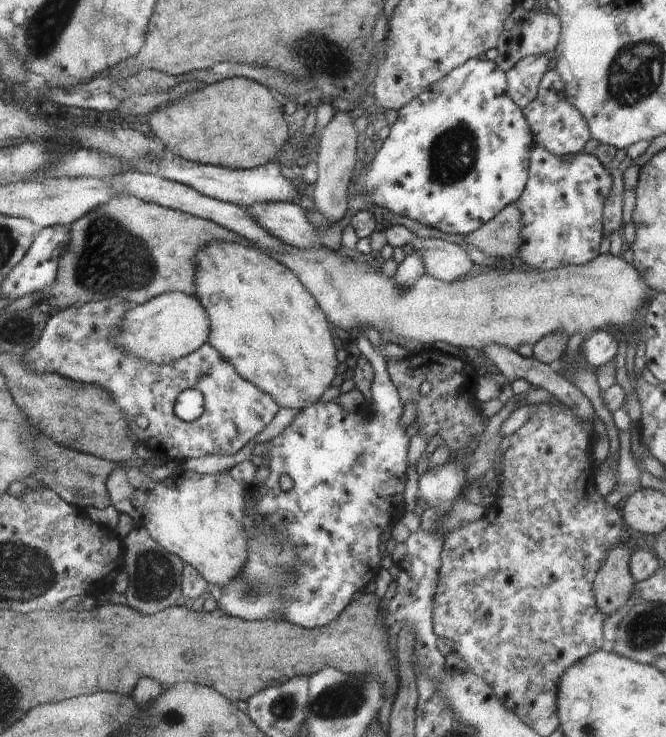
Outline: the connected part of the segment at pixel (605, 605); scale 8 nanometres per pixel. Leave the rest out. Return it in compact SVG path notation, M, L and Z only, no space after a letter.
M624 543L612 545L595 577L597 606L610 616L625 605L636 583L631 574L631 558L632 552Z

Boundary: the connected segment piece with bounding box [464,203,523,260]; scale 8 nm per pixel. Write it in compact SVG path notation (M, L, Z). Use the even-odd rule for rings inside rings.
M512 203L495 214L486 225L471 232L464 242L473 244L486 256L517 259L521 250L523 220L520 209Z

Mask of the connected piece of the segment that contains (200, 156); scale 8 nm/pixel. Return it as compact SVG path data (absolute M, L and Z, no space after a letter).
M230 77L206 84L203 89L190 94L188 98L181 97L168 109L155 111L150 116L150 126L175 157L231 169L255 169L262 164L266 165L270 158L280 154L288 140L288 128L280 104L270 94L268 87L246 77Z

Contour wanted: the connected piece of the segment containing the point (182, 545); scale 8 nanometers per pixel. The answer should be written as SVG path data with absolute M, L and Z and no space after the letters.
M138 465L118 467L111 474L108 484L113 504L120 513L127 512L131 515L137 523L146 527L150 534L168 549L168 552L172 552L184 563L196 568L208 583L218 584L221 588L223 584L232 581L238 573L241 573L247 561L247 533L243 511L246 506L247 489L238 484L229 472L205 475L184 469L180 473L175 472L174 475L154 482L150 474L140 471Z

